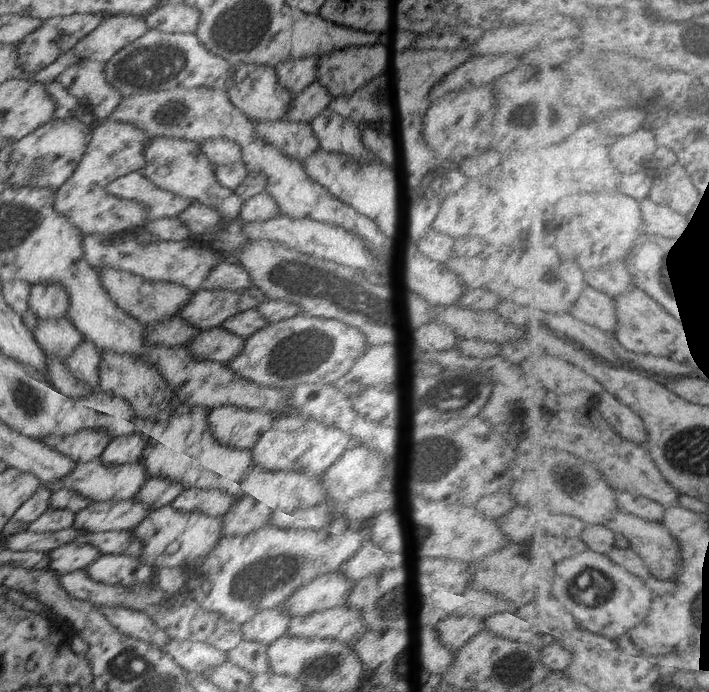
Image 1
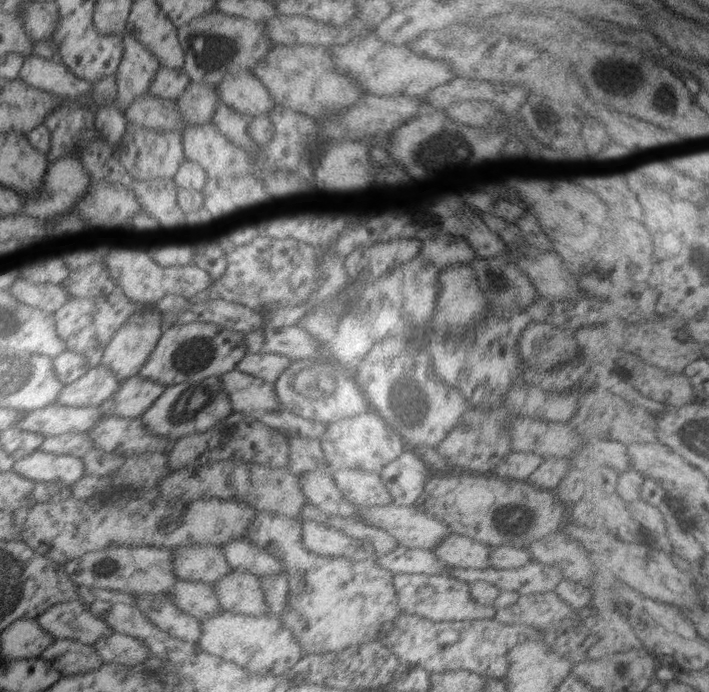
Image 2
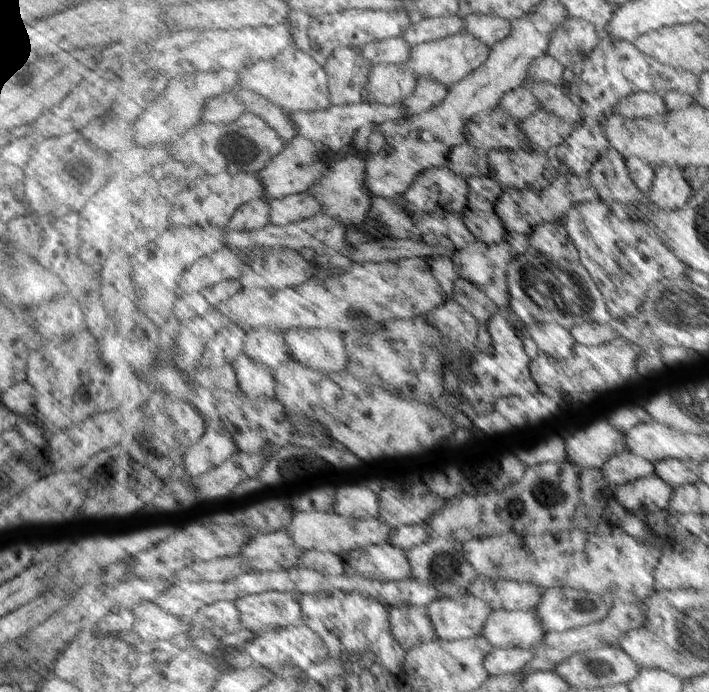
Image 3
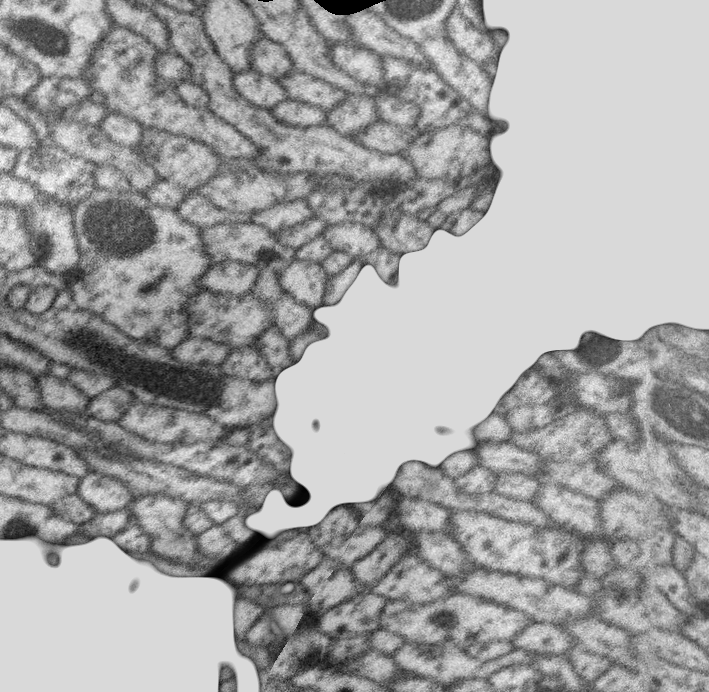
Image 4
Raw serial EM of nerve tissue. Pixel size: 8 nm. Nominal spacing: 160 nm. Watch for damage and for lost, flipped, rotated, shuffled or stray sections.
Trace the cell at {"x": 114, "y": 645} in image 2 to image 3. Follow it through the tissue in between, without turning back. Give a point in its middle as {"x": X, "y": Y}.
{"x": 542, "y": 690}

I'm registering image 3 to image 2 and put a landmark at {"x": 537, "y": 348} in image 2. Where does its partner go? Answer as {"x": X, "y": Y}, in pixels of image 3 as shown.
{"x": 185, "y": 421}

